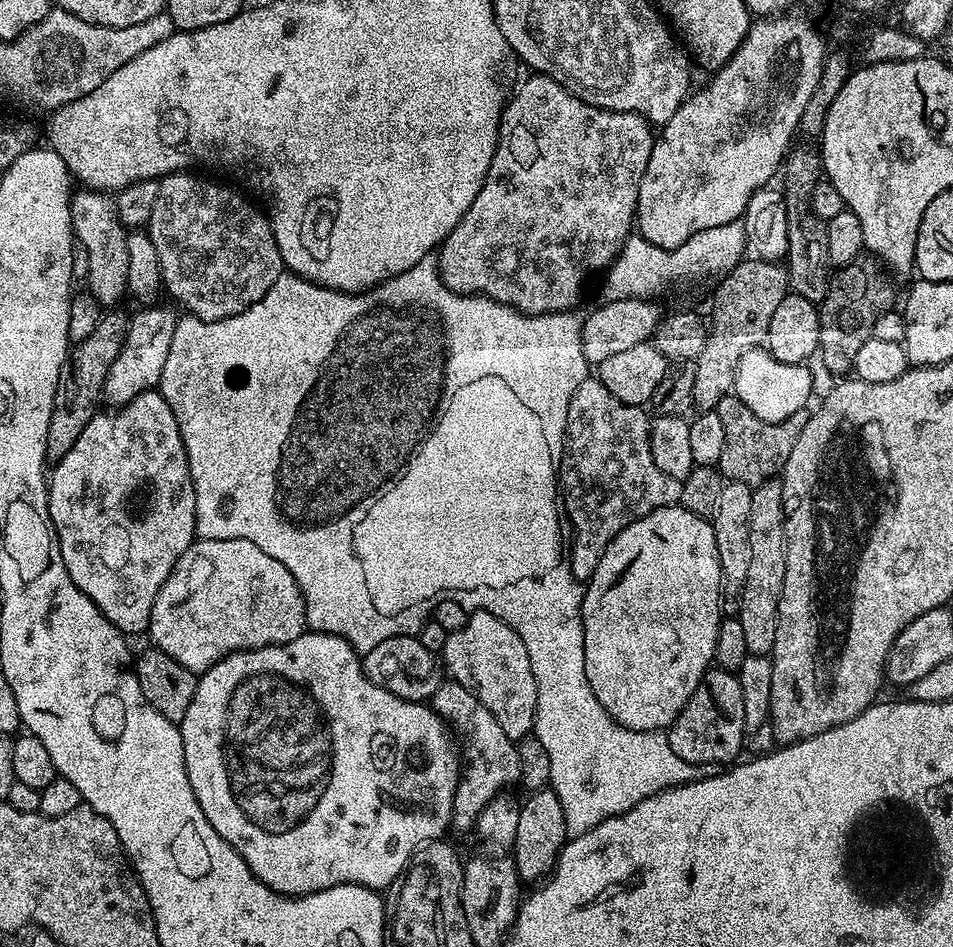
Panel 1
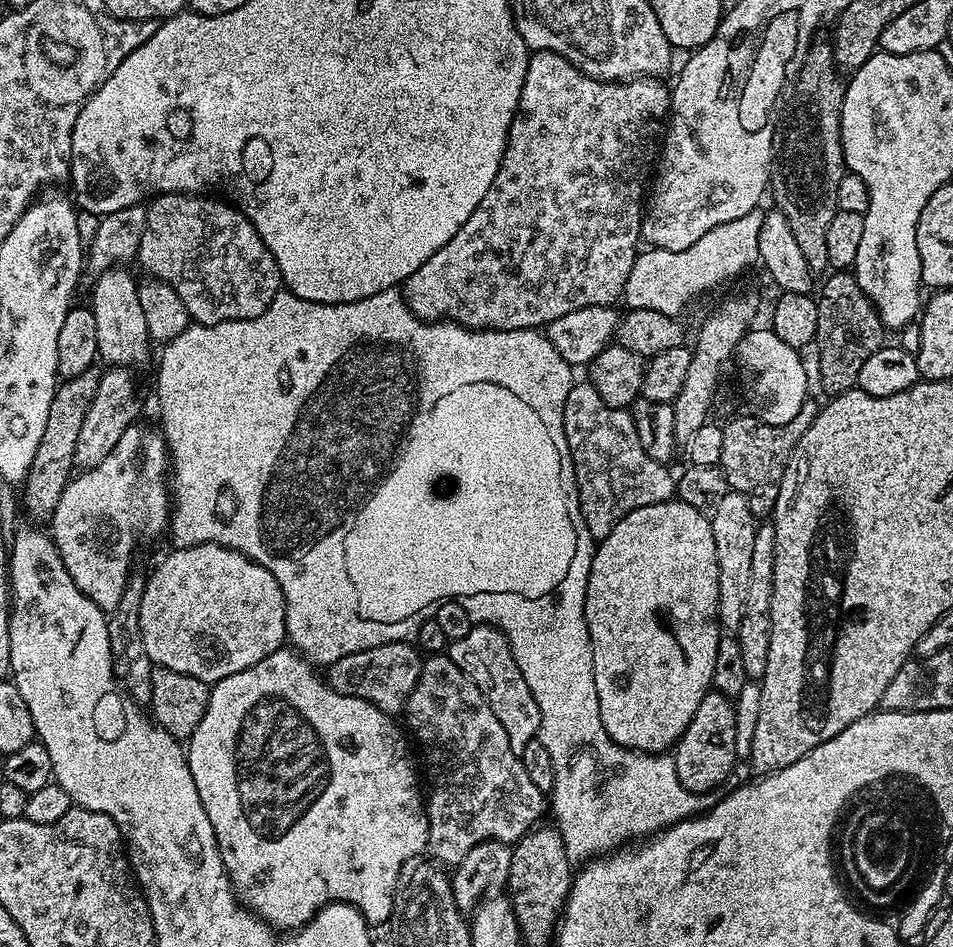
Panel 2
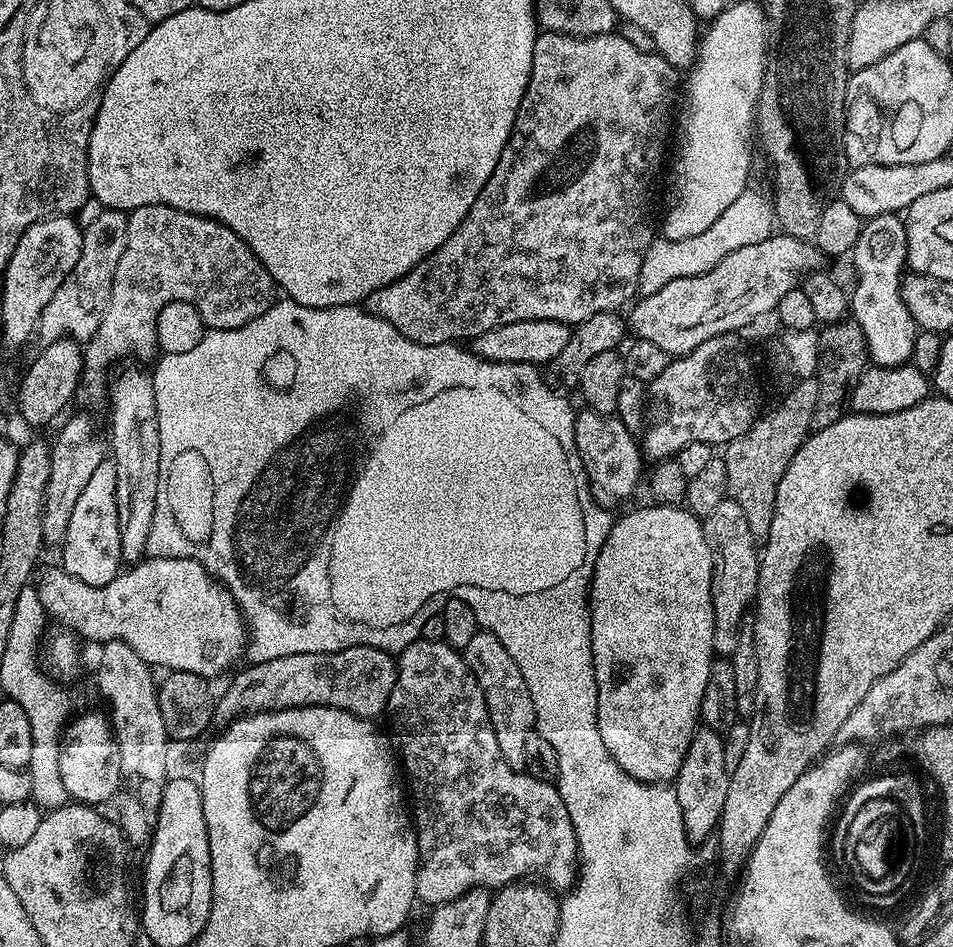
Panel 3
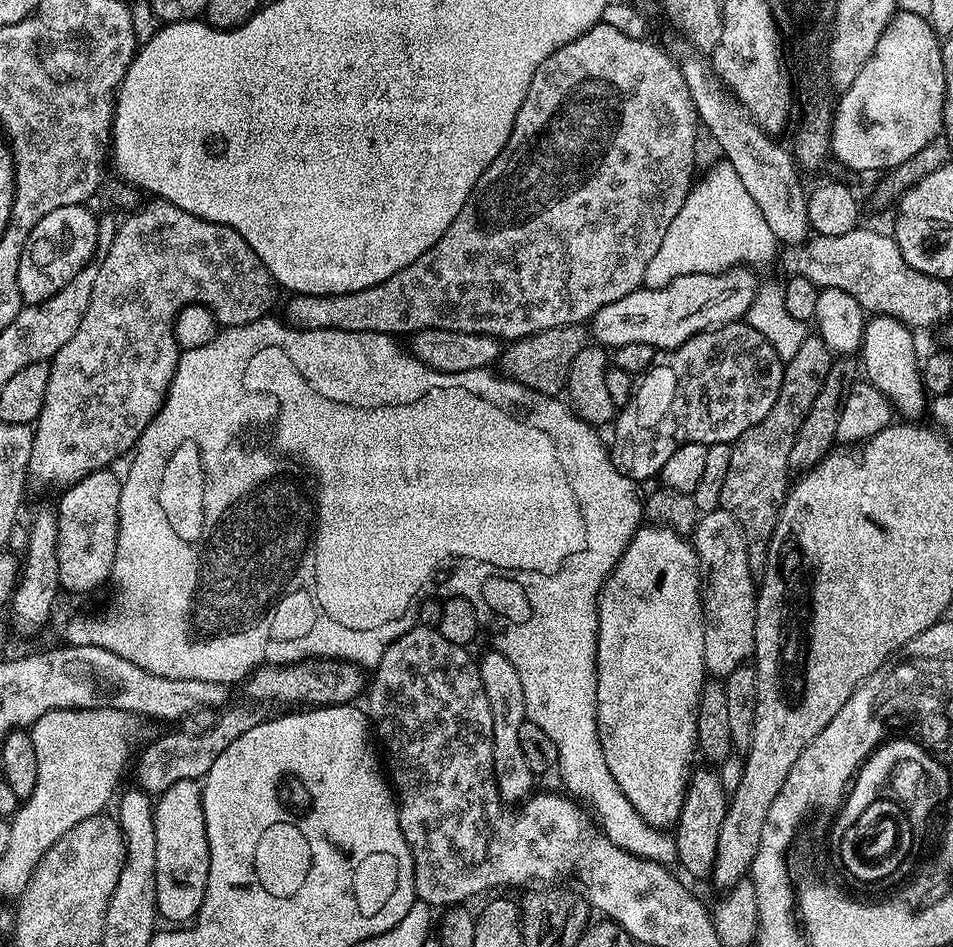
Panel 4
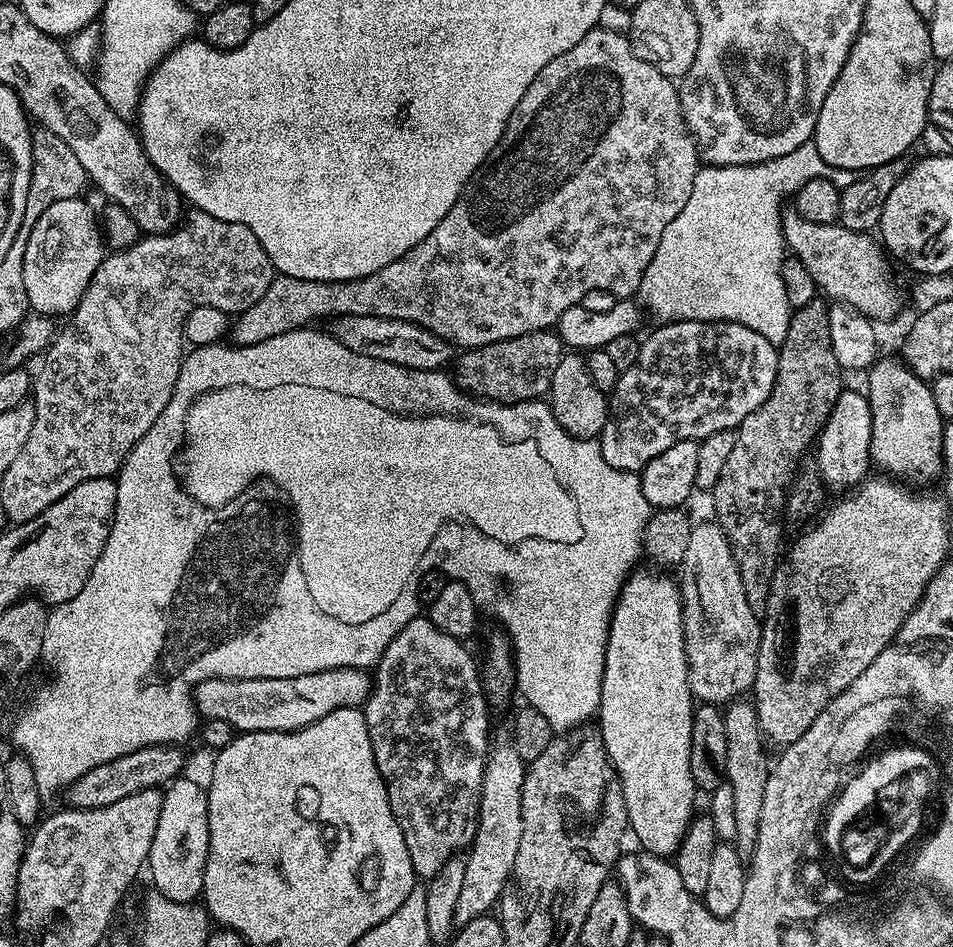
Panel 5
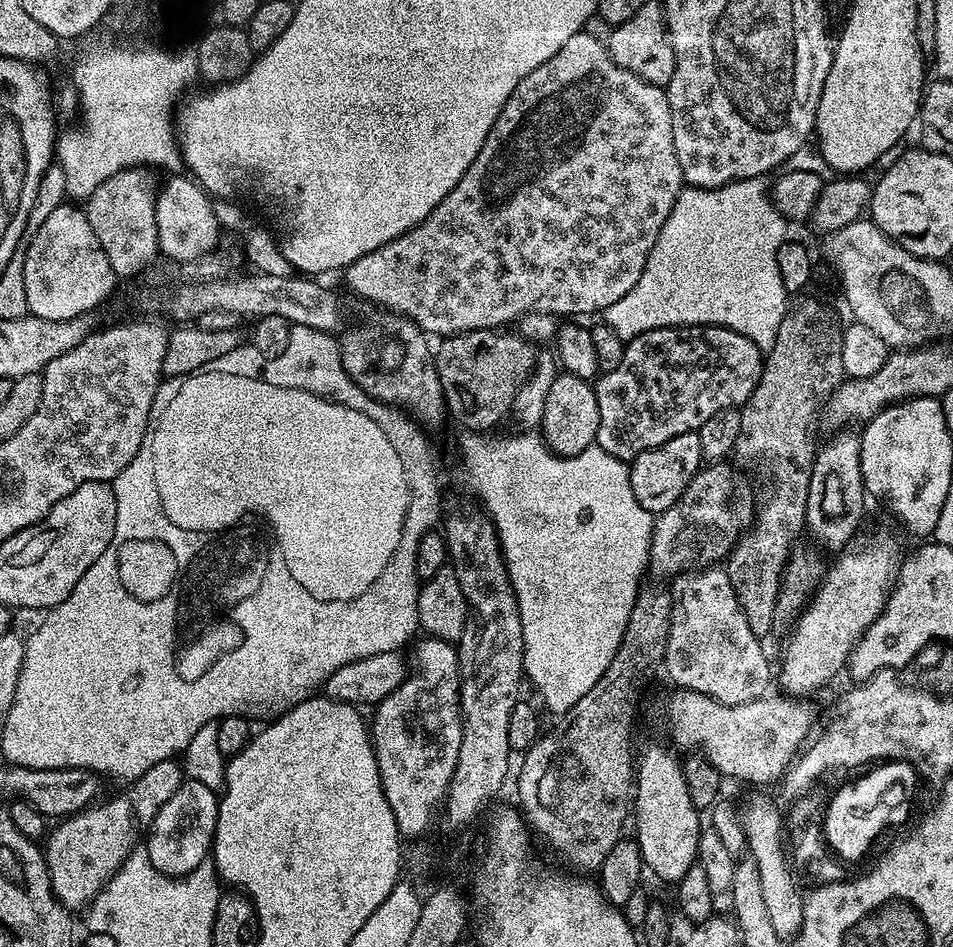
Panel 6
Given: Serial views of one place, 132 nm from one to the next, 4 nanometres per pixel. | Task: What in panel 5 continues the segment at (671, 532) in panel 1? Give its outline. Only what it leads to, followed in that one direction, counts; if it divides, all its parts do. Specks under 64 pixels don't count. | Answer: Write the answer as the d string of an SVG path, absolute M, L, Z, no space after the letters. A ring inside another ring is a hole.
M637 571L620 587L620 596L608 627L598 727L620 779L631 831L636 831L636 840L644 847L641 849L645 853L668 858L680 848L686 830L694 819L692 807L698 797L696 783L690 774L694 697L688 681L684 602L680 598L680 585L663 571L652 571L656 572Z

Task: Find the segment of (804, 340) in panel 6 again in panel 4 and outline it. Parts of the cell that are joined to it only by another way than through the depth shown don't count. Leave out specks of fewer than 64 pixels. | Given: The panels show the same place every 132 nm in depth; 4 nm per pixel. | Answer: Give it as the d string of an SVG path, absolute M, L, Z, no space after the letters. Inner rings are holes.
M810 334L799 347L798 354L786 361L782 386L774 406L770 406L770 414L743 432L732 444L730 470L726 470L726 483L722 486L720 503L723 511L732 515L740 524L746 542L748 565L752 567L753 573L764 571L768 543L772 540L780 508L784 505L790 487L790 450L793 449L795 435L806 412L810 406L814 406L818 390L822 390L822 382L826 382L826 374L830 374L833 359L834 354L826 342L822 342L820 335Z

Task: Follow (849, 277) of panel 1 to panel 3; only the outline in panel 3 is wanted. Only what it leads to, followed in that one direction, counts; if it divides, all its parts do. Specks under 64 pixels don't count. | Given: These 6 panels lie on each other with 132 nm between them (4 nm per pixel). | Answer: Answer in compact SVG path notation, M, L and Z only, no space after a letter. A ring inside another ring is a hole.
M835 320L832 324L823 325L819 329L819 334L820 353L814 377L818 382L818 406L814 406L811 419L813 431L832 426L847 413L854 386L870 364L866 334L862 334L862 326L858 326L856 320Z

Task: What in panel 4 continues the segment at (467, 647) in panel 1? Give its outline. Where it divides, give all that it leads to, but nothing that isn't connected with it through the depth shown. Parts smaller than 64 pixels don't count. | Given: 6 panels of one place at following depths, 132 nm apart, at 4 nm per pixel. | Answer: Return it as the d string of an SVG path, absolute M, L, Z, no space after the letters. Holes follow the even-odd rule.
M488 650L484 657L479 657L478 663L482 686L486 690L486 702L490 702L490 714L492 715L492 776L496 780L496 788L500 792L501 800L520 802L534 788L532 785L534 774L530 766L526 766L522 746L518 746L518 729L524 725L528 714L526 694L522 694L522 681L518 678L518 670L514 670L506 654Z

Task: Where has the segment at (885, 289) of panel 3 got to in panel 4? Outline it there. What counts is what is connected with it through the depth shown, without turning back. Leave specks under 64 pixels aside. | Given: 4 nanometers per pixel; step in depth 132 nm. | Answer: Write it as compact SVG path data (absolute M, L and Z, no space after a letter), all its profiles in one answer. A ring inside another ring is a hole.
M873 315L865 323L864 337L858 353L862 372L867 383L878 386L882 394L892 403L893 409L905 419L914 420L926 408L926 391L921 380L921 357L916 357L916 340L913 329L895 320L893 316Z

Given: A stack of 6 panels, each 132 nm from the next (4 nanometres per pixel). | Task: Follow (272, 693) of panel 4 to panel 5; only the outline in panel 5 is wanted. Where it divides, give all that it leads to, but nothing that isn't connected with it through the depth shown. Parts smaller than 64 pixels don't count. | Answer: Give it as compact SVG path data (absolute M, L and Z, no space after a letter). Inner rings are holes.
M155 744L142 750L134 750L134 754L122 754L122 758L102 762L94 766L94 770L86 770L86 774L82 774L73 784L68 785L67 803L74 808L114 806L114 802L130 798L130 794L138 794L147 788L167 786L183 773L180 771L184 768L184 750L174 744Z

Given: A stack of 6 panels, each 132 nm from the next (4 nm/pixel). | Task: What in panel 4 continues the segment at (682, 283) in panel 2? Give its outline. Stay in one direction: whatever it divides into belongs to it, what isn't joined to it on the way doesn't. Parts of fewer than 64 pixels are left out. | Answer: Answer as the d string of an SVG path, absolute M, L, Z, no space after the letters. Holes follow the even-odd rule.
M719 162L693 185L682 210L674 214L674 222L666 226L662 246L646 266L643 287L661 288L674 278L699 272L725 272L737 266L764 264L778 252L778 242L762 218L762 210L750 198L750 190L742 186L742 178L734 174L734 166Z

